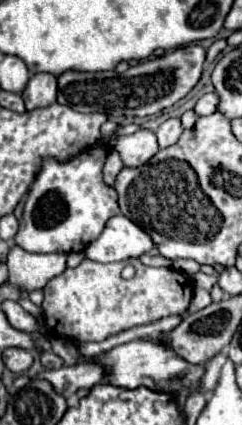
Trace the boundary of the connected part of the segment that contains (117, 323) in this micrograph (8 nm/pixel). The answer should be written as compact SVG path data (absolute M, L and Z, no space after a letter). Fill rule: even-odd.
M84 258L76 268L66 268L44 286L44 324L48 332L64 340L102 342L122 330L156 322L170 314L186 312L192 298L192 282L172 268L150 268L138 258L100 264ZM126 264L134 264L134 280L122 280L120 272Z

